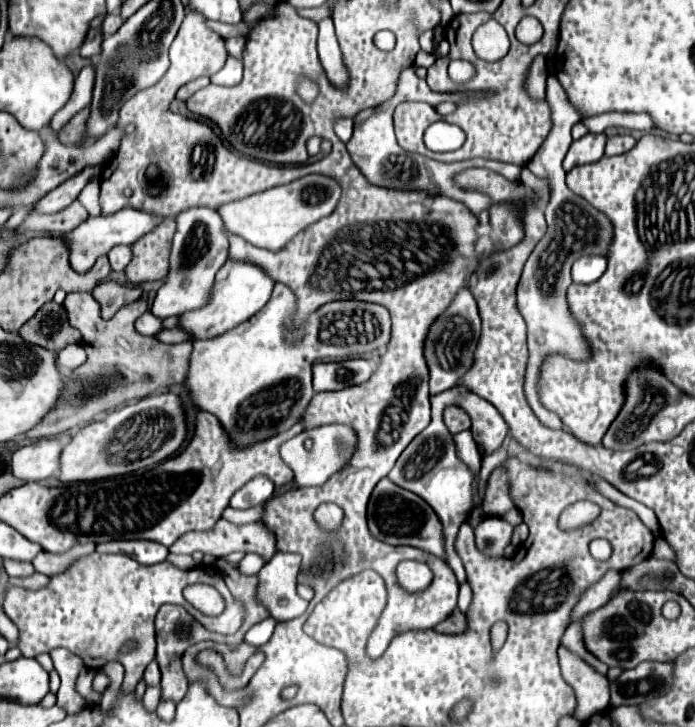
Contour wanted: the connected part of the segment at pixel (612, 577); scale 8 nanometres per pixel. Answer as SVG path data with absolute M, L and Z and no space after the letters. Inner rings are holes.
M607 571L599 583L593 583L589 585L589 589L585 589L585 593L581 595L581 601L575 605L573 613L571 613L571 621L569 623L575 623L579 617L583 617L585 613L593 611L593 609L599 609L601 605L605 605L611 597L611 593L615 591L613 587L619 585L619 577L621 573L619 571Z

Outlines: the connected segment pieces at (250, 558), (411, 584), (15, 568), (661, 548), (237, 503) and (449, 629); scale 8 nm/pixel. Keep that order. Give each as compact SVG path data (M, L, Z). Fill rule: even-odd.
M249 553L249 555L245 555L245 557L237 563L237 571L239 571L241 575L257 575L263 565L265 565L265 563L263 563L263 559L261 559L259 555Z
M401 561L397 565L399 585L407 591L423 591L429 585L429 567L421 561Z
M5 561L5 571L11 577L23 577L23 575L31 575L35 569L27 561Z
M659 537L659 539L655 541L653 555L655 555L657 559L667 559L667 561L673 561L673 547L671 547L671 545L669 545L663 537Z
M257 477L233 495L231 507L249 509L249 507L261 505L261 503L265 503L265 499L269 499L273 495L273 489L275 487L273 487L271 481L265 481L265 477Z
M455 609L445 621L435 625L435 629L439 633L459 633L459 631L465 629L465 615L459 609Z

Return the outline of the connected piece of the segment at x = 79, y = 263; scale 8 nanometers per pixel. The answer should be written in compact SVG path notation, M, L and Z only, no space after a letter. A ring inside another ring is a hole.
M125 207L113 215L101 215L101 217L89 217L87 221L83 221L77 229L69 231L69 233L49 233L51 237L63 237L63 241L67 243L67 249L69 249L69 263L71 267L77 271L77 273L85 273L89 271L97 257L105 255L111 247L115 245L131 245L135 243L143 233L149 233L153 227L157 225L157 219L155 215L151 213L145 213L145 211L137 211L137 209L131 209L131 207Z

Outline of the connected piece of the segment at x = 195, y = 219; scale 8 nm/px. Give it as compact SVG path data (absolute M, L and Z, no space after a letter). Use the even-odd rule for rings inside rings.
M191 207L177 215L177 233L173 237L171 249L171 269L151 307L151 313L155 317L179 317L191 309L199 309L209 299L215 275L227 261L229 245L223 229L225 227L219 213L215 213L215 209L211 207Z

